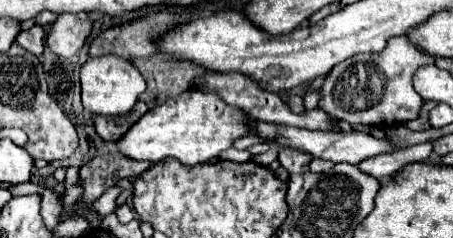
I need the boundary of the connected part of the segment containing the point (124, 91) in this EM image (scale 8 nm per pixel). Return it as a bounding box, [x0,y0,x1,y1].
[80,54,146,116]

